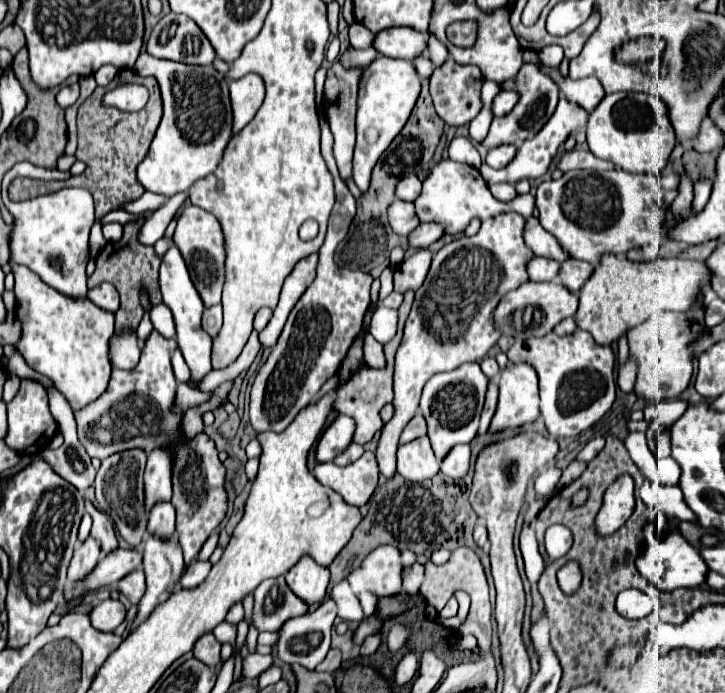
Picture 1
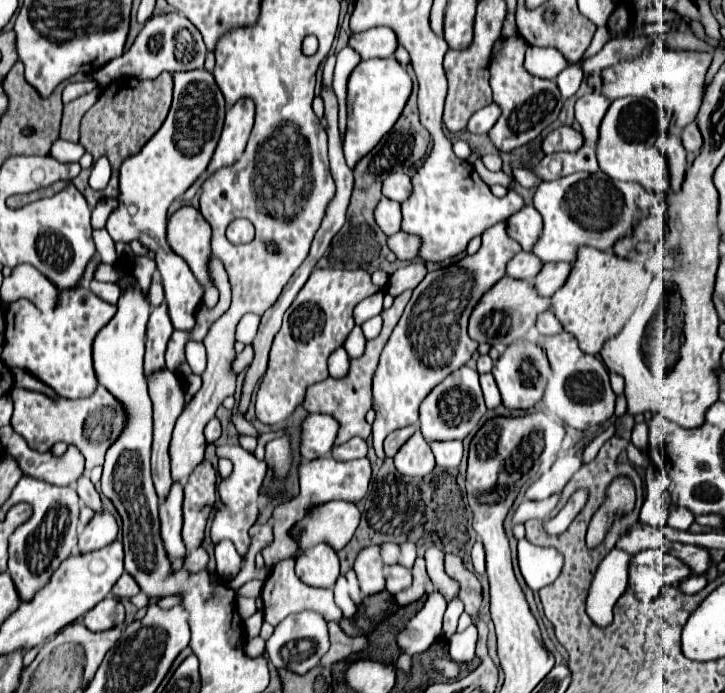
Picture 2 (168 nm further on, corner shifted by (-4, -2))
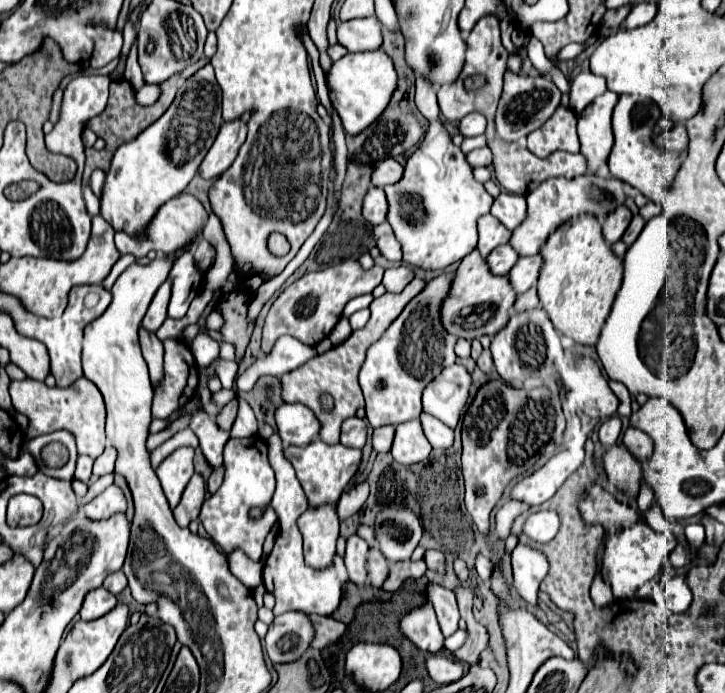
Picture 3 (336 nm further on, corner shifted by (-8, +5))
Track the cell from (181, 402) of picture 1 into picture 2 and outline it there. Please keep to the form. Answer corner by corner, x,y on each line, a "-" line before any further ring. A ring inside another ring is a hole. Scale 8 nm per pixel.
163,368
153,372
147,378
149,384
149,398
153,402
153,454
151,454
151,474
153,474
153,484
155,490
159,494
159,498
163,500
163,496
167,496
173,480
171,480
171,472
169,472
169,442
171,442
171,432
175,426
175,420
179,418
179,414
183,412
183,388
179,388
179,380
175,376
175,372

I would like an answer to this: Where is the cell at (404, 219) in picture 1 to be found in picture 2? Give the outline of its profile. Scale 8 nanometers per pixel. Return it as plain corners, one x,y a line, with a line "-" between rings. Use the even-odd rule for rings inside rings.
381,198
379,204
375,206
375,224
391,236
391,232
399,232
399,202
391,202
387,198

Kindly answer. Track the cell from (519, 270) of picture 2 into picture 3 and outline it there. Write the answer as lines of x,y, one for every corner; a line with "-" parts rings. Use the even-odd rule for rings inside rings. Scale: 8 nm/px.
501,245
487,257
487,263
495,275
507,275
511,271
511,265
515,265
515,261
519,261
519,257
521,255
515,253
515,249
511,249
511,245

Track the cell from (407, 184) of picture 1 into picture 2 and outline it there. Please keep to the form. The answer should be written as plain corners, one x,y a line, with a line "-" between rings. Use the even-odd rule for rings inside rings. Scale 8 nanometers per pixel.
393,172
383,180
383,188
381,188
383,196
387,196
389,200
395,202
403,202
409,192
411,192
411,178
403,172

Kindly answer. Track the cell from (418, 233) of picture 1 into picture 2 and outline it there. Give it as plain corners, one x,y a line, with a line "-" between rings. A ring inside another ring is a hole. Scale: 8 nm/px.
397,232
387,238
387,246
397,256
397,260
413,262
415,252
419,250
419,240
415,240
413,236
407,236
405,232

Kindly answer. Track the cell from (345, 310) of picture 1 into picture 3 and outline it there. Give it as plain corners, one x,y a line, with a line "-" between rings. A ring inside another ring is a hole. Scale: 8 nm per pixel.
349,259
339,265
303,275
293,285
289,285
285,291
281,291
281,295
275,299
275,303
265,319
261,349
265,353
271,353
275,341
281,335
297,337
305,345
321,343
339,323
347,301
351,301
353,297
359,297
363,293
373,293
373,289
383,281
383,273
385,273
385,269
379,265
375,265
371,271
365,271
359,265
359,261

